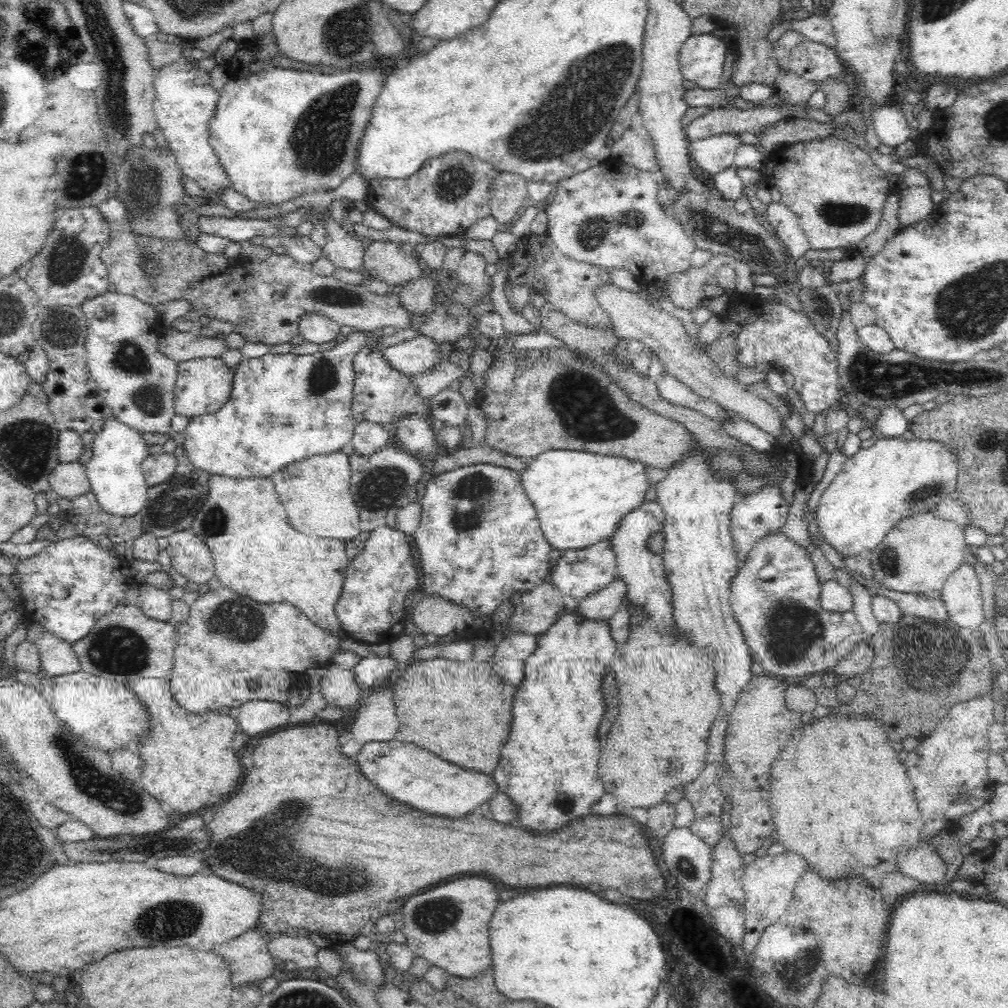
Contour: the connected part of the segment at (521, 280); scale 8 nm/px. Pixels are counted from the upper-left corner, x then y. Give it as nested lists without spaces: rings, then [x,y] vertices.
[[[548,232],[537,235],[531,233],[525,239],[518,240],[516,247],[508,256],[510,268],[507,271],[507,280],[504,290],[524,286],[530,293],[536,292],[544,297],[545,303],[550,303],[556,311],[566,315],[568,320],[594,329],[612,329],[611,318],[604,312],[594,291],[598,287],[612,284],[610,274],[603,268],[574,262],[565,257],[549,240]]]

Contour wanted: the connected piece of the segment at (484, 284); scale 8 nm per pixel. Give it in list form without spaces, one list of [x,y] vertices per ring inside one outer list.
[[[468,251],[462,254],[456,270],[459,285],[449,296],[451,302],[472,306],[474,302],[478,302],[478,298],[484,296],[484,292],[490,292],[490,278],[485,274],[486,266],[487,262],[482,255]]]

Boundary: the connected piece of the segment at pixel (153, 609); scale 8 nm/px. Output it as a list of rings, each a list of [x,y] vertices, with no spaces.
[[[145,582],[139,583],[138,587],[140,602],[136,605],[142,609],[142,612],[154,620],[171,621],[173,599],[170,593]]]

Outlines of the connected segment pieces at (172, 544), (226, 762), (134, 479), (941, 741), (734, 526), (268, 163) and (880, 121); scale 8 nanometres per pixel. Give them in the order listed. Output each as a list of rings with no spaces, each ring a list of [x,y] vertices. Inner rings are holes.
[[[186,529],[168,537],[167,551],[170,553],[171,566],[194,584],[206,584],[215,576],[215,562],[209,546]]]
[[[139,677],[124,680],[124,684],[148,714],[150,730],[134,747],[142,759],[139,781],[148,794],[167,802],[173,812],[187,814],[198,812],[236,790],[242,768],[232,750],[238,727],[230,715],[222,715],[218,710],[198,715],[184,711],[174,700],[168,678]]]
[[[106,416],[103,420],[102,429],[96,434],[91,446],[92,454],[84,467],[100,506],[120,520],[138,514],[146,506],[149,487],[141,466],[144,459],[150,455],[150,445],[142,437],[142,432],[130,428],[115,416]]]
[[[991,692],[952,706],[942,720],[921,738],[922,744],[914,752],[908,753],[904,762],[906,774],[913,784],[914,798],[924,819],[922,844],[927,844],[942,828],[953,830],[961,816],[978,808],[992,788],[987,765],[992,751],[987,730],[995,722],[995,707]],[[960,792],[969,792],[969,797],[965,801],[954,802]]]
[[[766,487],[760,492],[752,494],[735,503],[731,510],[731,535],[739,562],[748,558],[748,553],[760,539],[768,535],[782,533],[782,528],[788,516],[788,508],[792,502],[784,500],[781,489],[778,487]]]
[[[377,65],[377,69],[366,69],[365,71],[340,71],[340,74],[312,74],[312,72],[294,72],[294,70],[282,70],[282,68],[270,68],[248,75],[246,79],[229,80],[218,94],[214,114],[208,120],[208,143],[214,149],[220,167],[230,179],[230,186],[241,196],[250,200],[257,208],[268,208],[272,205],[288,202],[294,198],[304,196],[304,193],[316,193],[332,188],[352,176],[357,170],[357,156],[359,146],[367,126],[370,124],[374,103],[382,92],[386,82],[388,66]]]
[[[892,105],[874,110],[873,124],[879,142],[893,149],[910,137],[910,126],[904,113]]]

